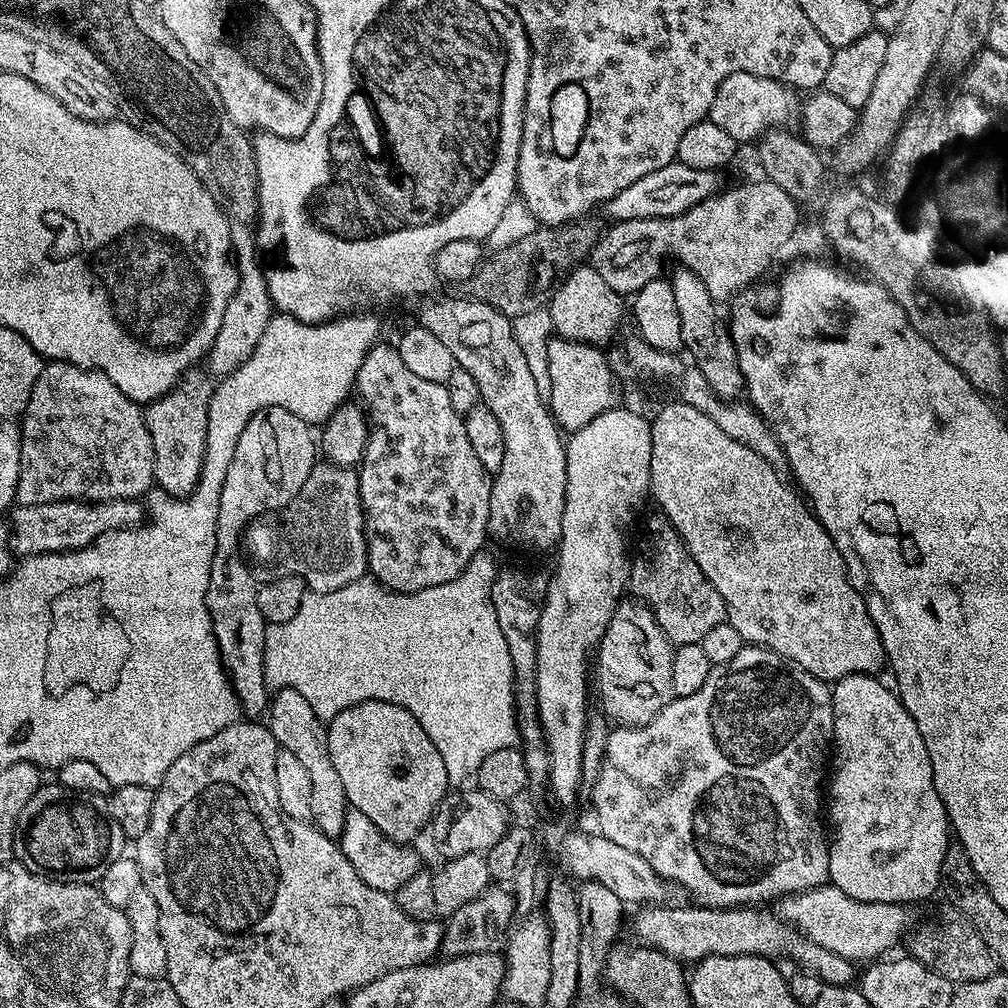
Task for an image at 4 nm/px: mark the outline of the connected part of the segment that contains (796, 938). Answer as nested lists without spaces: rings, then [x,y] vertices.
[[[644,906],[639,909],[640,912],[636,916],[636,936],[641,945],[645,948],[659,948],[660,951],[667,954],[667,956],[673,956],[675,960],[681,962],[699,962],[704,959],[705,956],[767,956],[769,958],[777,958],[776,956],[789,956],[796,964],[801,964],[803,971],[805,973],[811,974],[819,978],[820,980],[825,980],[831,984],[847,984],[851,985],[853,981],[857,979],[858,968],[853,961],[842,958],[838,954],[830,954],[830,950],[824,949],[822,946],[818,946],[818,942],[813,940],[808,940],[807,937],[801,936],[799,932],[790,924],[784,923],[779,916],[776,915],[775,911],[768,910],[768,912],[760,912],[764,910],[759,910],[754,906],[741,906],[739,908],[705,908],[703,906],[695,906],[696,908],[684,908],[685,906]]]

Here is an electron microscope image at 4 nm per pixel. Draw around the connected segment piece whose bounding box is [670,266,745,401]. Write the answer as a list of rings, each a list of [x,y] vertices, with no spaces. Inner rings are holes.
[[[676,266],[670,275],[670,283],[674,290],[674,302],[678,302],[678,318],[682,318],[682,342],[691,363],[702,370],[702,378],[706,378],[710,390],[714,390],[718,398],[727,401],[741,399],[745,395],[742,370],[738,366],[729,325],[725,321],[723,324],[716,313],[717,301],[712,299],[706,286],[702,286],[700,279],[689,268]]]

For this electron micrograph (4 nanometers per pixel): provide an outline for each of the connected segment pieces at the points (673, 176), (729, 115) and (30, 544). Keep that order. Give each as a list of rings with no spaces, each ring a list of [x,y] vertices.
[[[672,161],[660,170],[654,170],[643,178],[638,178],[631,186],[626,186],[614,198],[607,201],[604,211],[611,217],[610,220],[651,220],[664,219],[670,216],[680,216],[694,205],[708,200],[721,191],[726,184],[725,173],[721,169],[700,168],[686,166],[680,161]]]
[[[745,72],[730,74],[730,78],[726,78],[718,86],[718,94],[714,94],[714,102],[710,102],[706,118],[714,126],[726,130],[726,134],[730,134],[730,138],[734,138],[741,145],[751,145],[759,141],[765,132],[784,128],[791,116],[793,119],[798,100],[792,96],[795,96],[793,89],[779,84],[776,80]]]
[[[139,499],[107,500],[101,504],[59,500],[41,504],[21,504],[10,512],[10,548],[17,557],[41,556],[47,552],[73,552],[90,546],[110,530],[135,528],[145,519],[146,508]]]

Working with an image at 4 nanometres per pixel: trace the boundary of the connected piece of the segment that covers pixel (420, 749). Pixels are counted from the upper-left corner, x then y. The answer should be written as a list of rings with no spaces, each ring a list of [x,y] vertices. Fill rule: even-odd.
[[[367,700],[342,710],[333,720],[327,721],[326,727],[330,762],[334,762],[338,769],[349,805],[362,810],[362,814],[366,814],[366,818],[370,818],[370,822],[374,822],[374,826],[378,826],[378,830],[382,830],[382,834],[395,844],[411,845],[412,839],[431,825],[432,815],[450,792],[442,754],[438,754],[438,746],[430,742],[426,730],[418,726],[418,718],[397,704]]]

